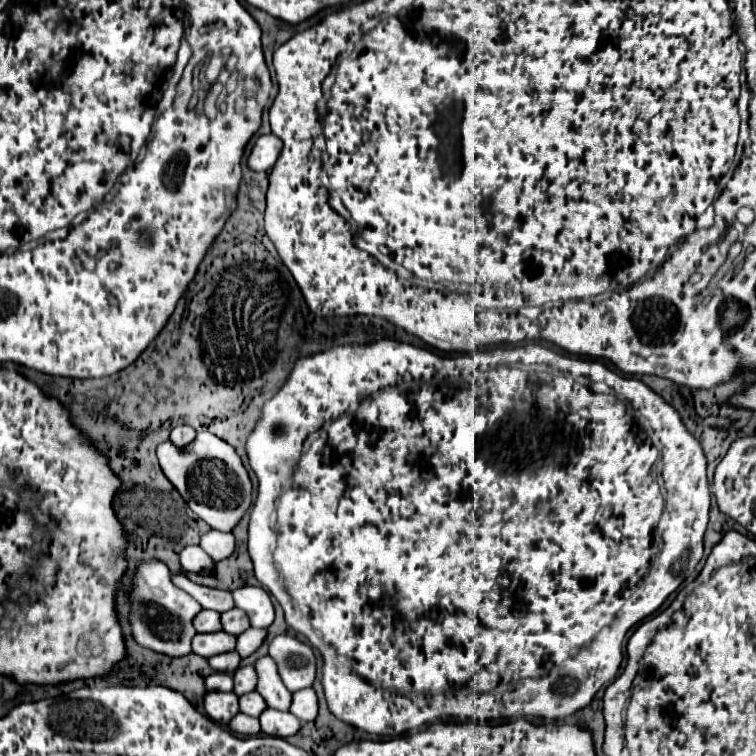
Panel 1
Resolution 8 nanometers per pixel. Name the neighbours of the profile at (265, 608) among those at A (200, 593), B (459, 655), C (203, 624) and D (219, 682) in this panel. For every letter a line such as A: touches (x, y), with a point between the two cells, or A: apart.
A: touches (233, 598)
B: touches (265, 589)
C: apart
D: apart

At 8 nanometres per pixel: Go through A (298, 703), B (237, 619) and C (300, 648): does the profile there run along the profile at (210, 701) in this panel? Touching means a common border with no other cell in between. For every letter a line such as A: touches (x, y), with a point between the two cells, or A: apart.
A: apart
B: apart
C: apart

